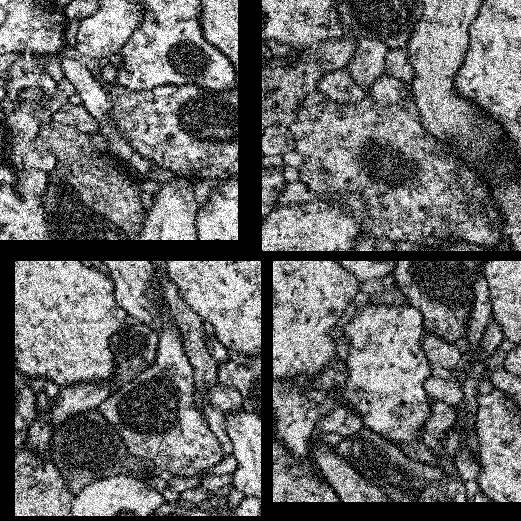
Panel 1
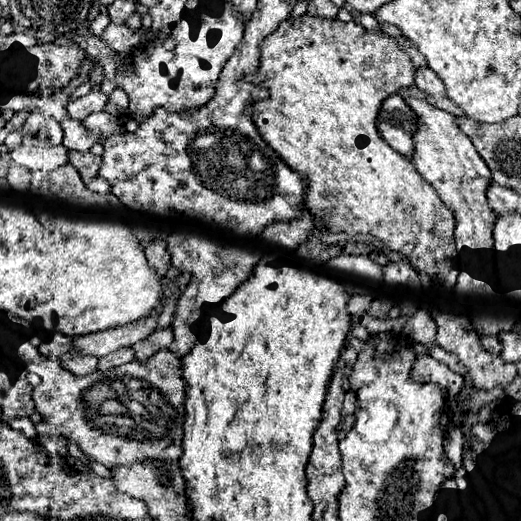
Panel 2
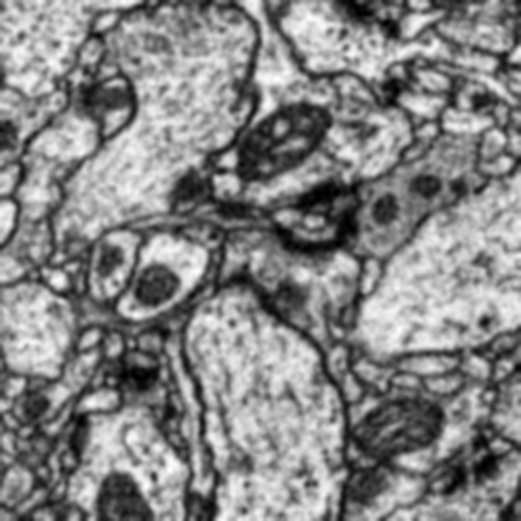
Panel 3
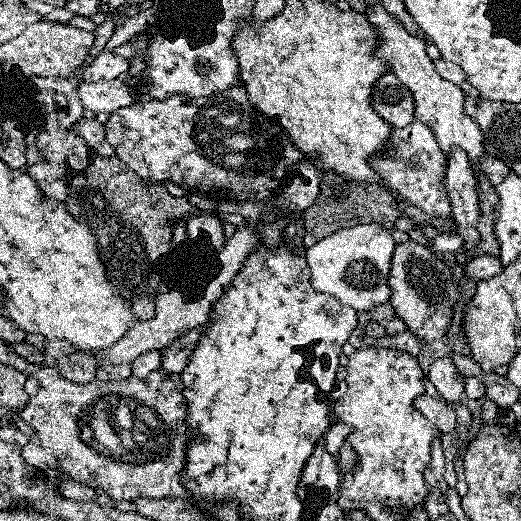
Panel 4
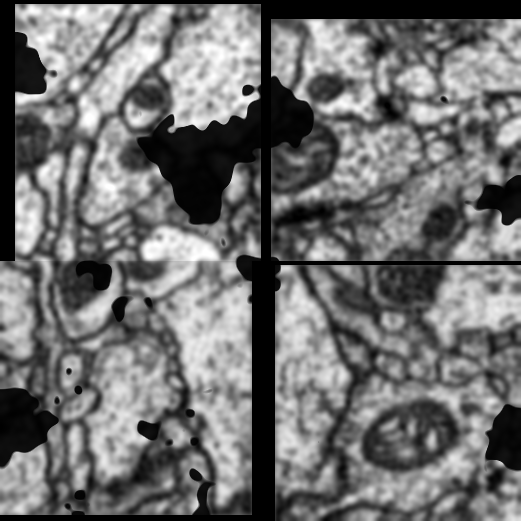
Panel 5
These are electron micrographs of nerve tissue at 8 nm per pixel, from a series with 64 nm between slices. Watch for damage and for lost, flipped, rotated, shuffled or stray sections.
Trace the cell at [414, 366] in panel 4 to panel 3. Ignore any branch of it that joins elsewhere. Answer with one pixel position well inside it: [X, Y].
[131, 484]

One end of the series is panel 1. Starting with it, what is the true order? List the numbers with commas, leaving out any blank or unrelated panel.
1, 5, 4, 2, 3

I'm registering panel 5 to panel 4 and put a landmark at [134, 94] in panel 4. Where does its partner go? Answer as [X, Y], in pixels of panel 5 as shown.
[396, 112]

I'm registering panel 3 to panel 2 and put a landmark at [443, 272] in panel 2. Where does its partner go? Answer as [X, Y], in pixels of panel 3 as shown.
[69, 236]

